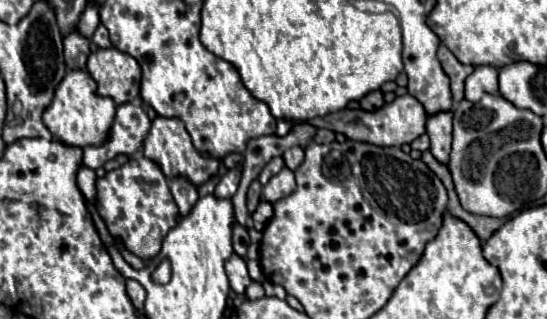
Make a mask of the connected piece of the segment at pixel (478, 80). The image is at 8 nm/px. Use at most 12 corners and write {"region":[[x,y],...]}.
{"region":[[476,66],[466,78],[466,100],[498,92],[498,68]]}

